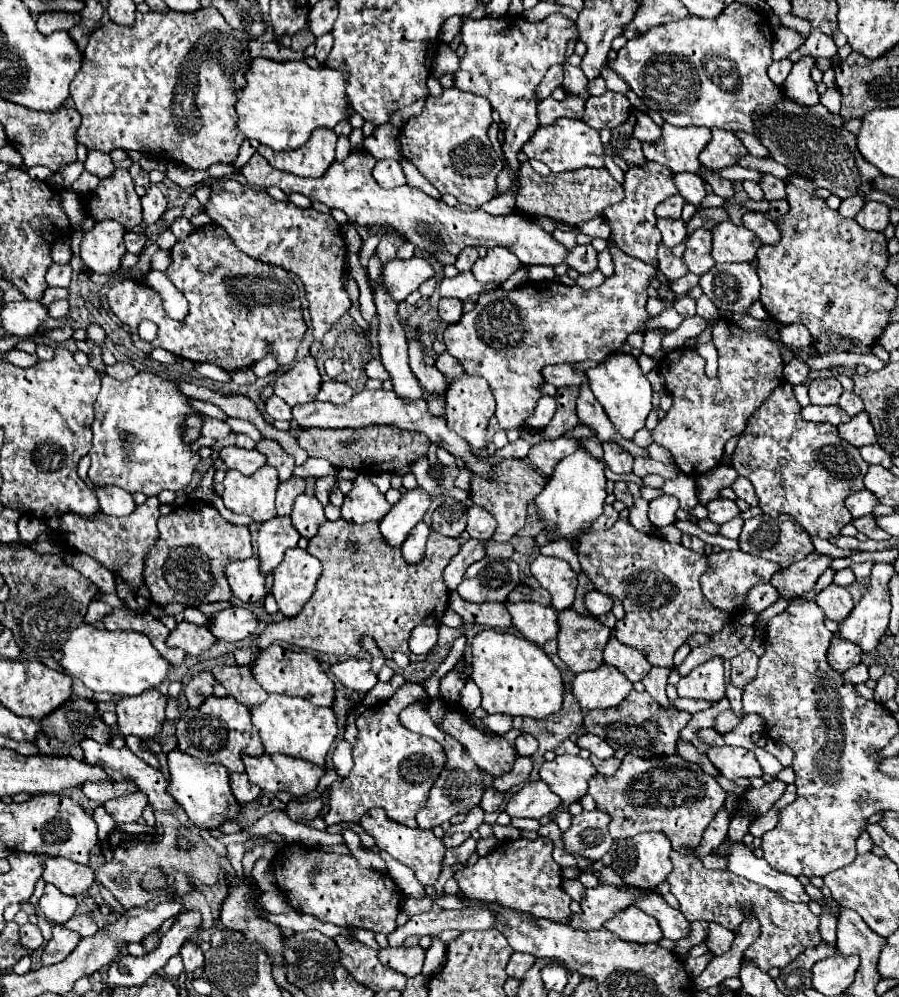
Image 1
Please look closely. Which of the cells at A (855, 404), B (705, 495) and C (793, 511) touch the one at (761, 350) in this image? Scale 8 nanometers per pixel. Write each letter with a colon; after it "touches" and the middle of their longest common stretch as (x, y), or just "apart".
A: apart
B: touches (708, 470)
C: touches (758, 408)

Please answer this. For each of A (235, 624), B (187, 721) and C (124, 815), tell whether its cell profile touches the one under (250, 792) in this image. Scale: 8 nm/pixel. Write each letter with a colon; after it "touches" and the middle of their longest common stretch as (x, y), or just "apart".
A: apart
B: touches (237, 772)
C: apart

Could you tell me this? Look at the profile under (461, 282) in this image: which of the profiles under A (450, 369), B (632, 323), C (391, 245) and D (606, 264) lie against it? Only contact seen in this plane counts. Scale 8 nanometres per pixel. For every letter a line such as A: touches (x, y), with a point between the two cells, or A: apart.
A: apart
B: touches (486, 291)
C: apart
D: apart

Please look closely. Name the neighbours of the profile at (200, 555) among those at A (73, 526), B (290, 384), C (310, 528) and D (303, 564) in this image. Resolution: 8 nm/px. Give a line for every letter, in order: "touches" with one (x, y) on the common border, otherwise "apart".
A: touches (151, 549)
B: apart
C: apart
D: apart

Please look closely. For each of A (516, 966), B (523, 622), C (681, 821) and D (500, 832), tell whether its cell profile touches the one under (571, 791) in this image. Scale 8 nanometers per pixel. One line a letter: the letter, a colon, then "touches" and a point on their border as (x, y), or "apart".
A: apart
B: apart
C: touches (588, 783)
D: apart

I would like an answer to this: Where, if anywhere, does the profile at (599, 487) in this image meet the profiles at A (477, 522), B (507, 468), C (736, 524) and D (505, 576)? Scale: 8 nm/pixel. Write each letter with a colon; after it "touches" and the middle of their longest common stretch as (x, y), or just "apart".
A: apart
B: touches (541, 489)
C: apart
D: apart

